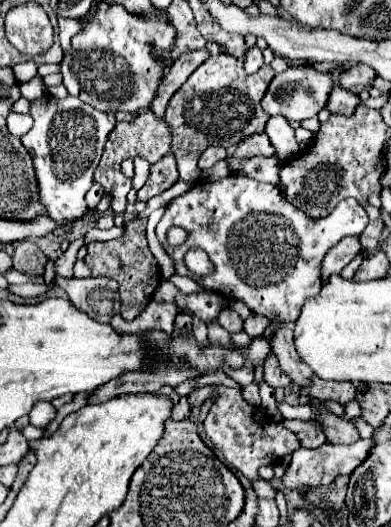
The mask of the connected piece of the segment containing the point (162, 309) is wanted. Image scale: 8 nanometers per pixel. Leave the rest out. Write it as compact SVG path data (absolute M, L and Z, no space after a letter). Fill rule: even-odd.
M151 299L144 306L144 312L136 320L124 322L124 318L120 314L116 314L116 316L112 316L110 324L114 328L118 328L116 330L118 334L138 334L138 332L148 330L148 328L158 328L158 330L171 337L174 333L176 314L178 314L176 304L172 304L172 302L156 302L156 300Z

